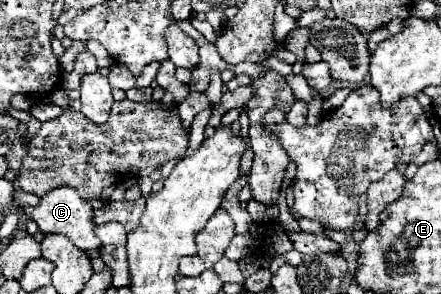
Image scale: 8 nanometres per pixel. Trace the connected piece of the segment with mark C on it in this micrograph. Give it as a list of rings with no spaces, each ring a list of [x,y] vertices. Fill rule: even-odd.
[[[66,186],[56,188],[48,196],[44,196],[38,206],[24,206],[24,212],[28,218],[32,218],[40,226],[40,232],[62,234],[62,236],[70,238],[76,246],[80,246],[80,250],[98,250],[102,246],[100,238],[96,236],[94,210],[92,210],[90,202],[82,200],[80,194],[76,194],[76,190],[72,190],[72,188],[66,188]]]

